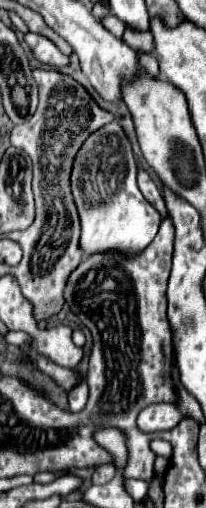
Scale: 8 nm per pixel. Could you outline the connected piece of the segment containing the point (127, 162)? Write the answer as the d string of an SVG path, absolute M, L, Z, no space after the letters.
M111 122L91 134L71 172L71 190L81 218L81 248L85 256L99 250L121 250L125 254L141 252L155 238L161 214L145 200L137 188L137 160L131 142L119 122Z

